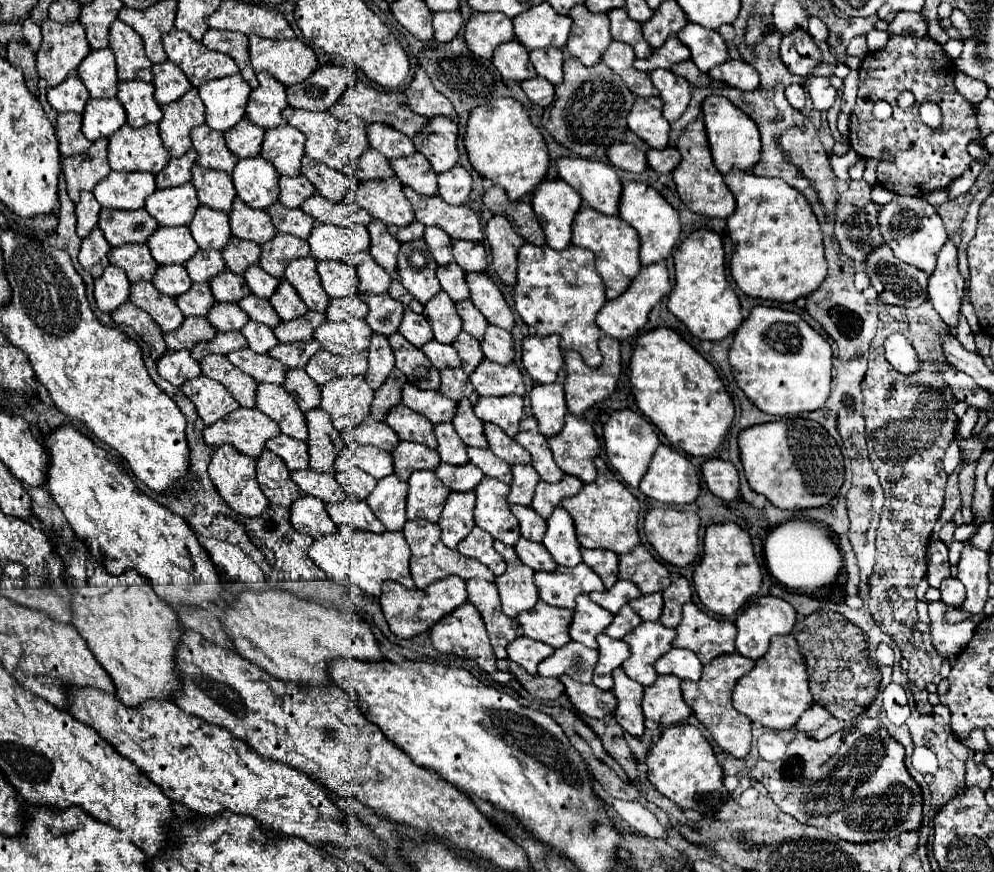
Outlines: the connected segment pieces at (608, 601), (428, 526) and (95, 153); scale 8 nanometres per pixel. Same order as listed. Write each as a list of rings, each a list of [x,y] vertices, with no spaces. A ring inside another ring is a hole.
[[[616,581],[616,585],[612,589],[606,589],[602,593],[590,593],[590,599],[608,609],[610,613],[618,613],[624,605],[628,605],[632,599],[642,597],[642,593],[636,589],[636,585],[632,581]]]
[[[416,519],[416,521],[408,521],[402,529],[408,545],[410,545],[410,551],[412,551],[412,557],[410,557],[410,573],[412,573],[412,579],[416,583],[418,589],[426,589],[428,585],[436,583],[436,581],[442,581],[444,577],[450,577],[450,575],[458,575],[462,579],[470,579],[470,577],[478,577],[478,579],[486,579],[486,581],[494,581],[496,575],[490,573],[490,569],[482,563],[478,563],[476,559],[470,559],[470,557],[464,557],[460,555],[458,551],[452,551],[448,549],[442,539],[440,539],[440,527],[438,523],[430,523],[426,519]]]
[[[102,137],[94,141],[94,145],[86,153],[72,155],[62,161],[68,195],[74,203],[78,203],[80,191],[92,191],[112,171],[106,153],[108,153],[108,139]]]

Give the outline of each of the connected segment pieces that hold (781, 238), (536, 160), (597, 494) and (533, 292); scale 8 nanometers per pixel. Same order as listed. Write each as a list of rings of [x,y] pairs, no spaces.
[[[740,169],[724,175],[736,197],[736,211],[728,219],[728,233],[734,241],[730,273],[736,285],[750,297],[790,303],[810,295],[824,281],[828,263],[820,223],[802,193],[782,179],[758,177]]]
[[[496,99],[490,105],[480,105],[474,111],[470,111],[464,143],[466,143],[466,151],[472,167],[482,177],[490,179],[494,185],[500,185],[508,193],[510,201],[520,201],[522,197],[532,195],[532,191],[544,181],[544,175],[550,167],[550,157],[548,157],[548,147],[544,143],[544,137],[532,125],[526,109],[516,99]]]
[[[602,457],[594,459],[598,477],[594,483],[586,485],[578,495],[562,499],[562,507],[572,515],[576,525],[576,535],[582,547],[588,549],[610,549],[616,555],[630,553],[638,543],[638,499],[614,477],[614,473],[606,467]]]
[[[526,243],[518,251],[518,283],[514,289],[514,307],[522,321],[528,327],[536,329],[536,335],[548,337],[548,335],[560,335],[562,337],[562,351],[576,351],[582,355],[584,363],[592,369],[602,365],[602,355],[598,351],[598,341],[604,335],[602,329],[596,325],[596,315],[606,303],[606,289],[602,285],[602,277],[598,277],[598,271],[594,269],[594,253],[582,247],[570,245],[568,249],[556,251],[548,245],[536,247],[532,243]]]

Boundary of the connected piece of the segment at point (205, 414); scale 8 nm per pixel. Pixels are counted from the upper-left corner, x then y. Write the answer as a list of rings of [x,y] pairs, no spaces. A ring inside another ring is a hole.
[[[206,375],[186,381],[186,385],[182,385],[182,391],[196,405],[196,411],[206,425],[216,423],[218,419],[226,417],[228,413],[240,407],[220,383],[214,383]]]

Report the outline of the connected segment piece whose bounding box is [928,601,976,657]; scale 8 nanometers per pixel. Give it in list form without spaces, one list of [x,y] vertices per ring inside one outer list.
[[[942,601],[928,603],[928,611],[930,611],[930,621],[932,621],[930,623],[932,643],[938,649],[938,653],[942,657],[950,657],[950,655],[956,655],[958,651],[962,651],[968,645],[976,624],[965,620],[957,624],[957,629],[950,629],[950,625],[944,621],[946,605],[942,605]]]

